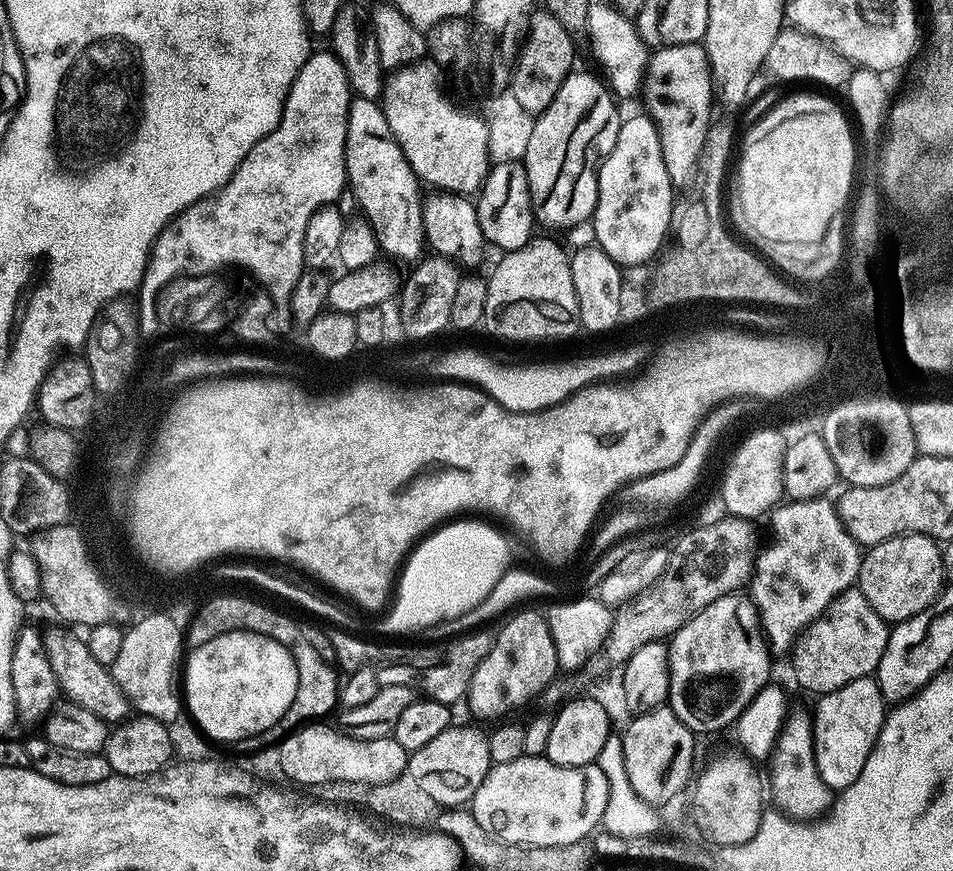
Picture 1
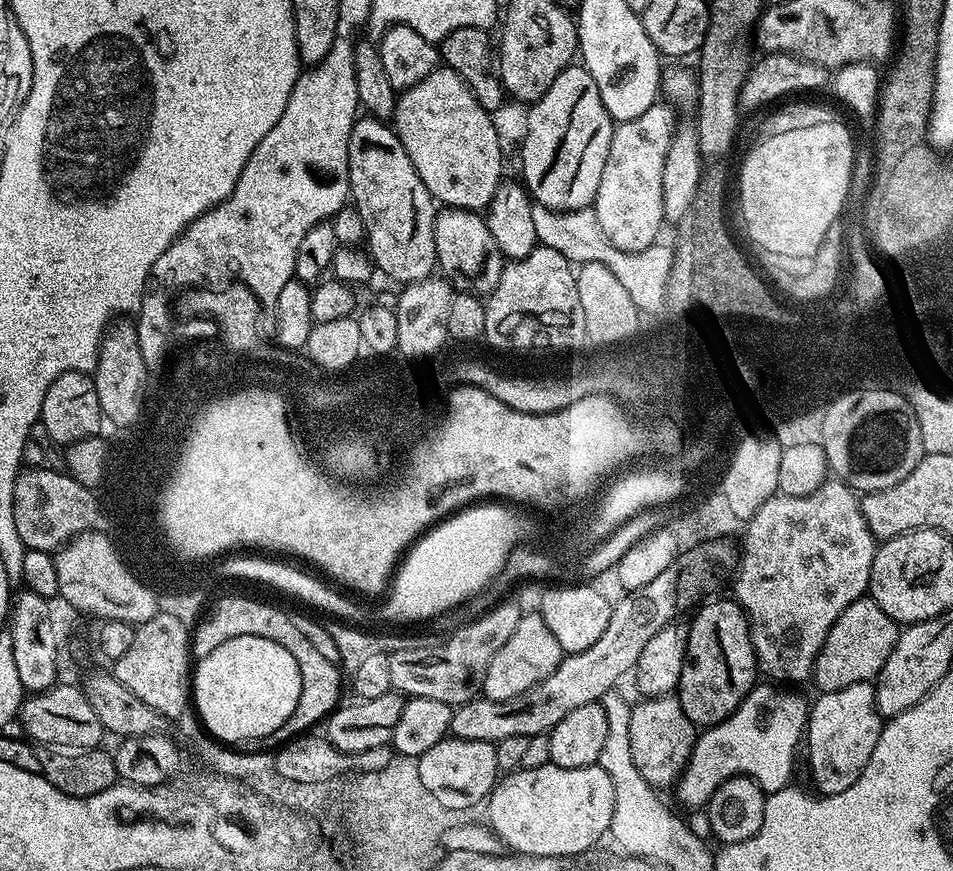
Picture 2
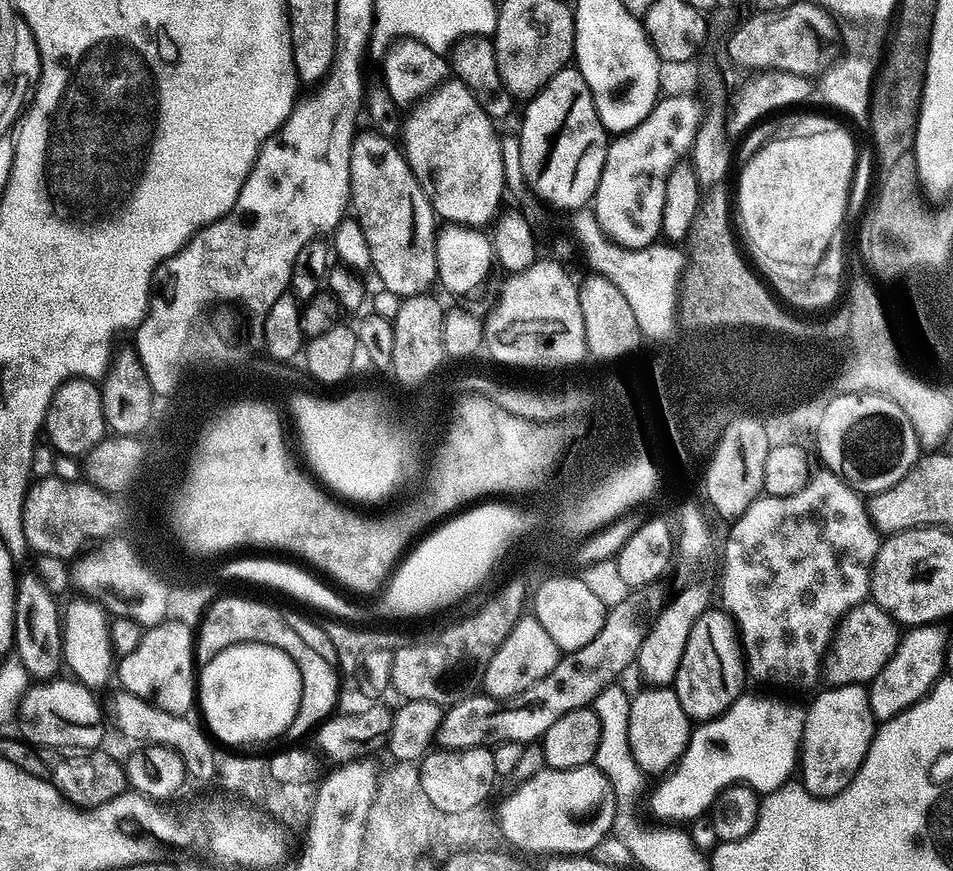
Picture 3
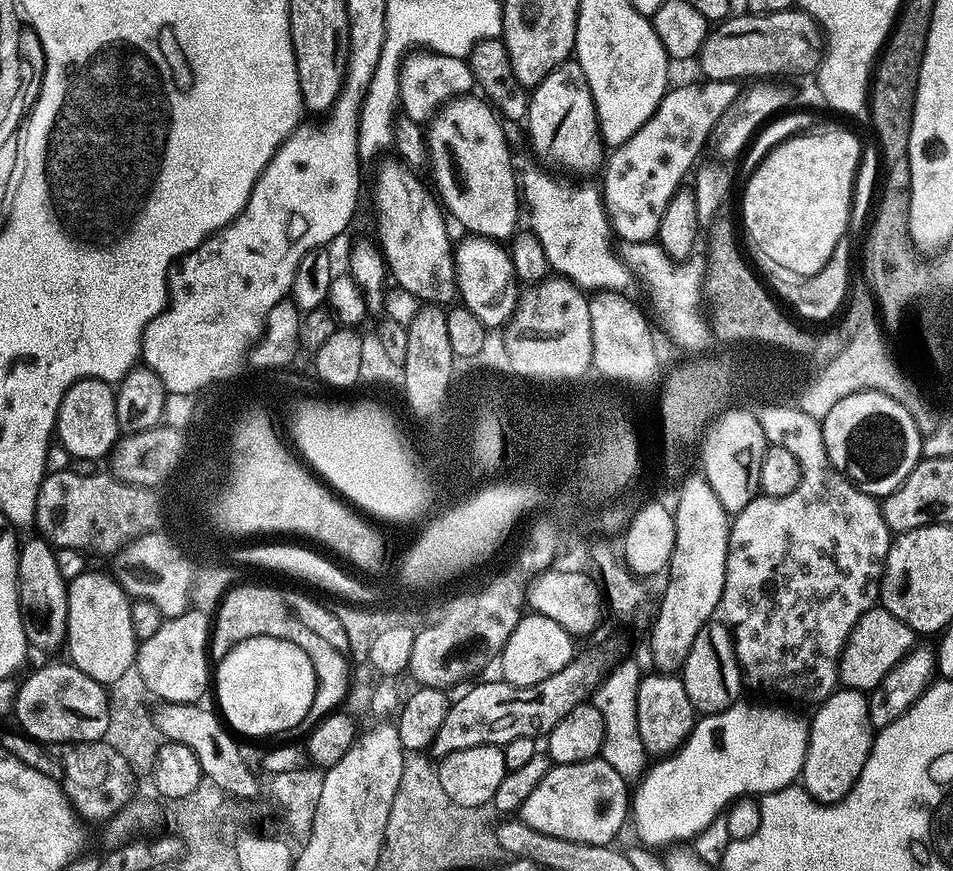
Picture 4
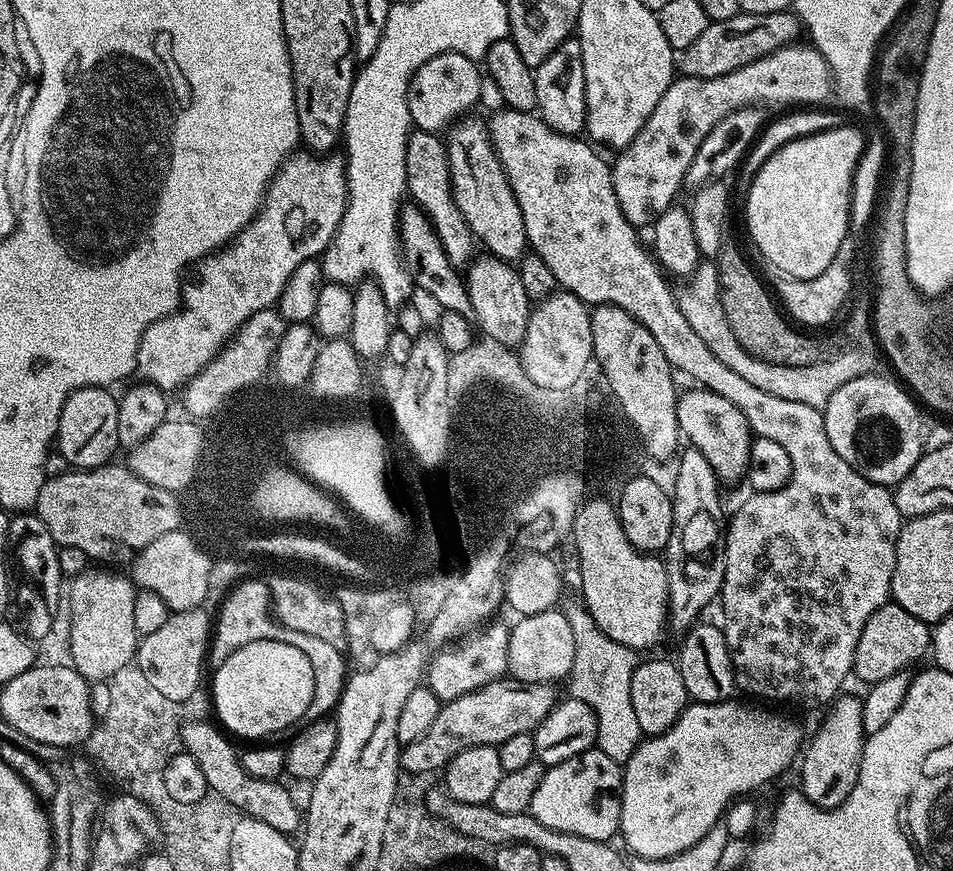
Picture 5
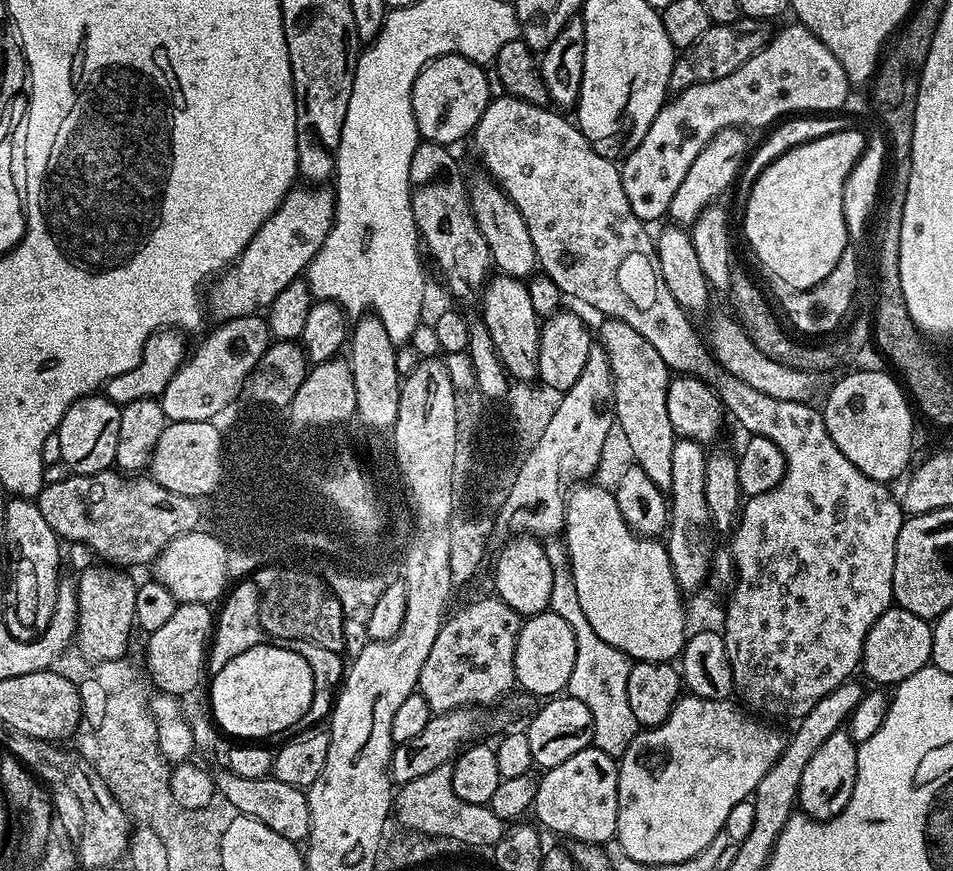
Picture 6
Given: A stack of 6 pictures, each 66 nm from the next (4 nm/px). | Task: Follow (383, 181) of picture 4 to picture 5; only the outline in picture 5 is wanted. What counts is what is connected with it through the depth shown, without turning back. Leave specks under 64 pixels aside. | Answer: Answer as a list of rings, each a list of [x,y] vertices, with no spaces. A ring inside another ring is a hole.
[[[412,202],[405,203],[400,210],[400,251],[408,271],[412,273],[412,282],[417,289],[429,292],[445,312],[457,312],[466,317],[472,316],[470,294],[465,277],[461,275],[447,257],[446,250],[435,232],[427,214]]]

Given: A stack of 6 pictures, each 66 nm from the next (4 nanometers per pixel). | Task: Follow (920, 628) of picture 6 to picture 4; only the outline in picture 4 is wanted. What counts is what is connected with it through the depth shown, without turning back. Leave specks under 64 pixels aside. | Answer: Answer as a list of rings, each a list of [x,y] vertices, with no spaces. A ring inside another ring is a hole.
[[[883,606],[866,610],[848,636],[844,653],[840,656],[840,660],[846,660],[846,664],[840,664],[840,684],[865,694],[871,693],[917,644],[918,633],[906,626],[902,618],[894,618],[894,614],[890,614],[890,610]]]

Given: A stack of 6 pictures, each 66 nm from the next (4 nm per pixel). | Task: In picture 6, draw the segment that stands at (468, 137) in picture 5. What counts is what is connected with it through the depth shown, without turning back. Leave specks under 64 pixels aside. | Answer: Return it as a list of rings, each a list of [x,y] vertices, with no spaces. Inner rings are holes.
[[[483,179],[474,182],[472,180],[467,185],[467,198],[477,220],[478,230],[489,247],[491,263],[505,276],[531,277],[537,271],[538,261],[534,242],[530,239],[530,230],[526,230],[526,222],[522,222],[518,206],[514,206],[512,199],[499,188],[495,180]]]

